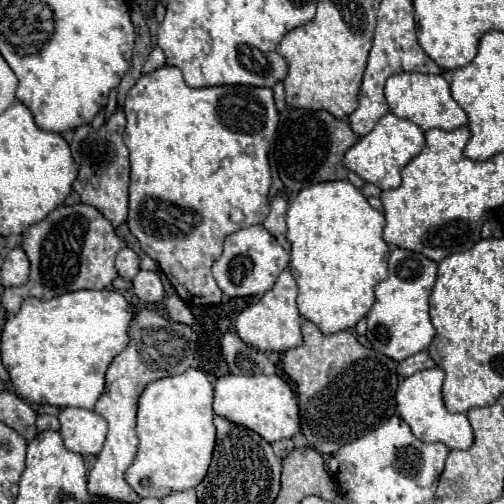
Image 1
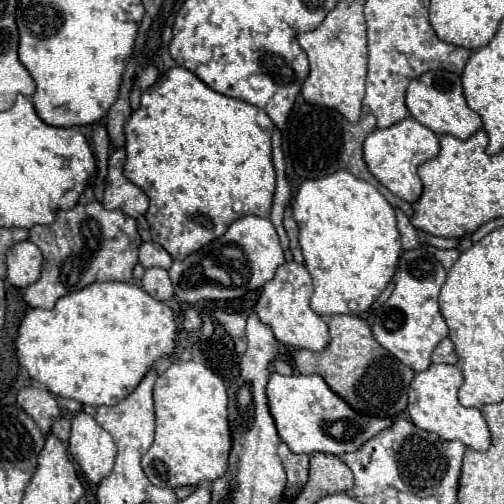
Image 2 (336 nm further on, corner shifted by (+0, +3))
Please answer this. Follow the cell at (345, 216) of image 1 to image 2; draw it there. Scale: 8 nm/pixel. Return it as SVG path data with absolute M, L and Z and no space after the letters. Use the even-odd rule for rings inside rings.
M340 169L328 177L308 179L294 201L304 263L314 281L312 309L318 315L362 315L392 281L402 251L394 207L368 181Z

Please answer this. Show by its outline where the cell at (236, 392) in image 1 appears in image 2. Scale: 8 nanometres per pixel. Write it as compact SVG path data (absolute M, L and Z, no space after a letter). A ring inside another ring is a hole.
M272 373L266 395L270 413L276 421L278 435L290 447L292 453L332 453L344 455L360 449L364 441L376 437L376 433L388 429L398 417L372 417L356 413L340 395L332 393L320 375L280 375Z

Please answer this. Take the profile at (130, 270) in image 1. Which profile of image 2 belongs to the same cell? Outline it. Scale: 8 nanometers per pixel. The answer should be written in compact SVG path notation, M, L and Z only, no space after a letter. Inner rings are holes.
M142 243L140 249L138 249L138 255L140 255L140 263L148 269L148 267L162 267L162 269L170 269L172 265L172 257L170 253L156 245L156 243Z

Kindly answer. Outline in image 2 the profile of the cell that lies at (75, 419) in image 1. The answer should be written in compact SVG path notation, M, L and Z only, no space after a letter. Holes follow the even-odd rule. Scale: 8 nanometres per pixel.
M88 413L74 415L68 449L88 483L98 485L114 467L116 443Z

